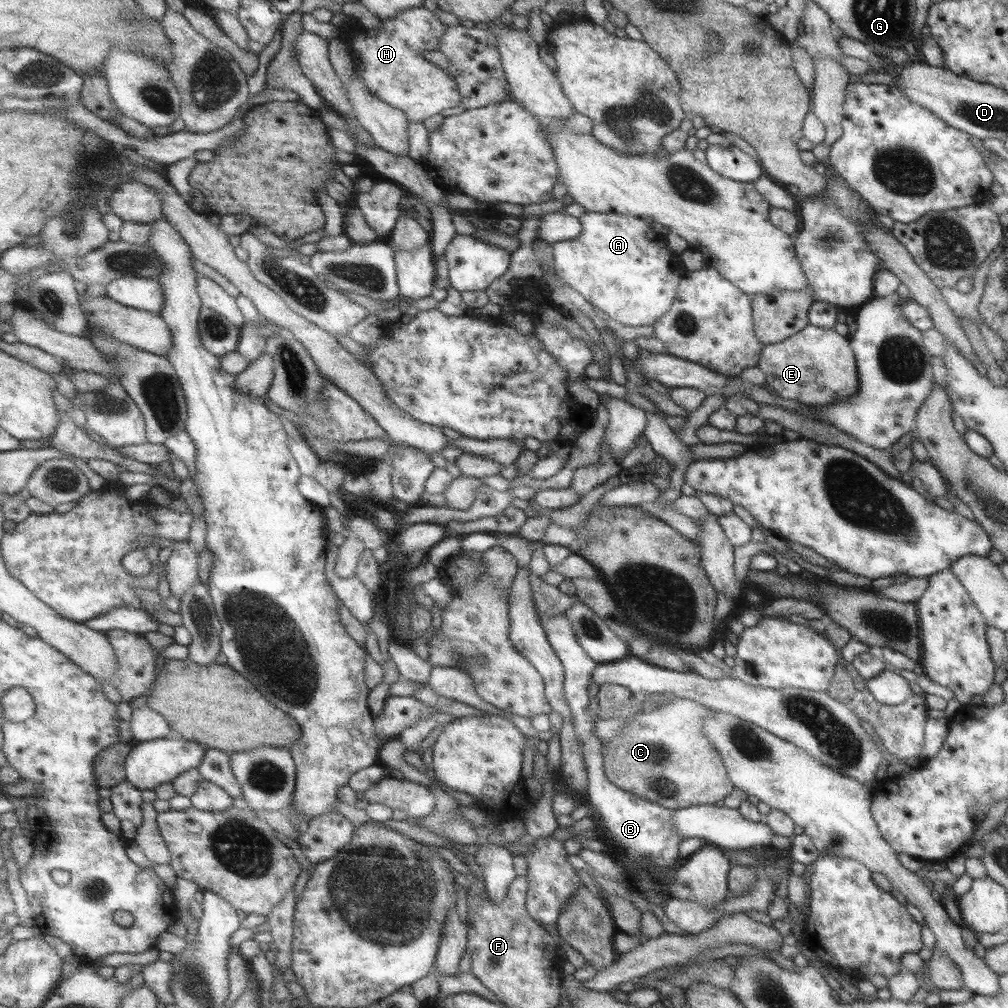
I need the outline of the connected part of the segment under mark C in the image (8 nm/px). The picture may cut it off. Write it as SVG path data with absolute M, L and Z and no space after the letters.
M671 698L671 702L659 705L648 713L635 715L611 741L604 742L602 762L605 775L611 784L628 793L634 793L645 800L651 800L663 808L675 810L701 804L715 805L733 790L734 784L727 776L721 756L701 735L703 719L711 713L711 708L685 698Z

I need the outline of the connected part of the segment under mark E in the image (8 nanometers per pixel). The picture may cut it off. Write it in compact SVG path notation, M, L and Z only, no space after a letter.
M807 324L805 328L775 344L763 345L759 353L757 368L765 374L765 386L783 398L797 400L805 405L827 405L849 399L857 391L857 364L847 336L839 335L835 329Z

